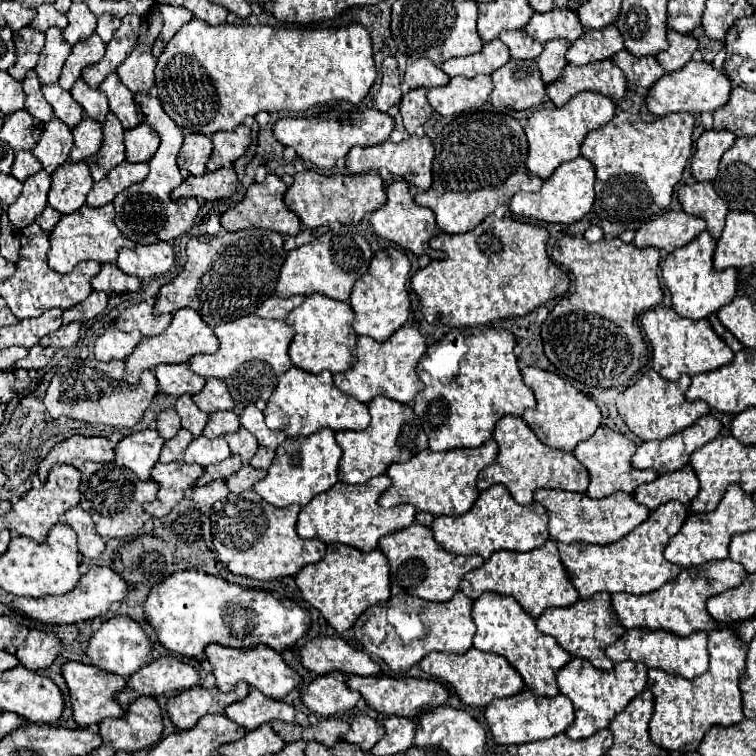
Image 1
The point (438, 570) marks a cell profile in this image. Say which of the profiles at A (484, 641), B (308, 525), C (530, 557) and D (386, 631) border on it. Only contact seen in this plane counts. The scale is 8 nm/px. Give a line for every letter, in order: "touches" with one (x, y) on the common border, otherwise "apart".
A: apart
B: touches (394, 531)
C: touches (469, 571)
D: touches (424, 598)

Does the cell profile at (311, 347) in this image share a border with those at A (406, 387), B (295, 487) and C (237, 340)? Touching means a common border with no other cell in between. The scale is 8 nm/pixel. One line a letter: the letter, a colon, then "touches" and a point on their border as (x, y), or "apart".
A: touches (355, 358)
B: apart
C: touches (291, 341)

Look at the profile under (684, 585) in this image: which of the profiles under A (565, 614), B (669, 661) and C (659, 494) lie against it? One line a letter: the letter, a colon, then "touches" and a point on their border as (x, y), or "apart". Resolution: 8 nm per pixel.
A: touches (616, 613)
B: touches (667, 630)
C: apart

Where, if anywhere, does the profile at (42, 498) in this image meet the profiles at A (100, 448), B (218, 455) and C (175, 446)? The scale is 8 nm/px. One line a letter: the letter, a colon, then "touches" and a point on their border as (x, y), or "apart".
A: touches (62, 464)
B: apart
C: apart

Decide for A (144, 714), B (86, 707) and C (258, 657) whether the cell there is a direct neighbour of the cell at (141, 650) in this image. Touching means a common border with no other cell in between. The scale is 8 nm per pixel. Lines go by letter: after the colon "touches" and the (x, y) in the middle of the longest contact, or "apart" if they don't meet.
A: apart
B: touches (106, 671)
C: apart

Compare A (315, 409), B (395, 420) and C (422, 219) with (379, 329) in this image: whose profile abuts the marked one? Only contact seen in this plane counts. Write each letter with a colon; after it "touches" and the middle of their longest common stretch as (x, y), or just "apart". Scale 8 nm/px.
A: apart
B: apart
C: touches (390, 241)

